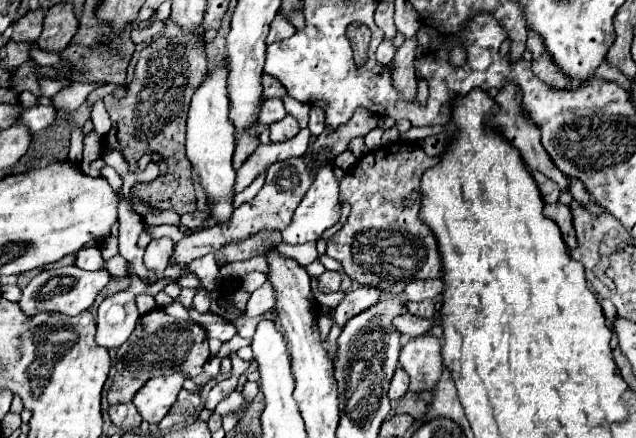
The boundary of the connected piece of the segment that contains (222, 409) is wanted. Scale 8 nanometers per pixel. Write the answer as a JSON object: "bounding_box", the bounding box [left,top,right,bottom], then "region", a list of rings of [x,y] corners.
{"bounding_box":[216,392,244,414],"region":[[[232,392],[230,396],[226,396],[226,398],[224,398],[224,400],[216,406],[216,412],[226,414],[226,412],[236,412],[236,410],[242,410],[242,402],[244,402],[242,394]]]}

